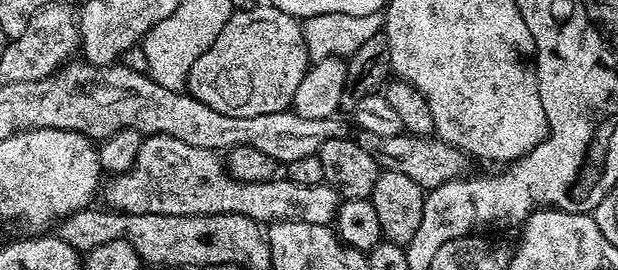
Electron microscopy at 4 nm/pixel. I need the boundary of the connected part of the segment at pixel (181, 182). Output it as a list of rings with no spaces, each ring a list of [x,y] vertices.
[[[150,134],[142,141],[133,166],[125,173],[116,175],[112,179],[114,182],[109,187],[104,187],[103,196],[105,194],[106,200],[110,202],[108,205],[114,211],[123,214],[242,214],[255,219],[258,224],[265,224],[270,220],[296,220],[320,226],[329,226],[336,219],[339,195],[330,186],[295,184],[284,176],[274,177],[271,182],[240,182],[227,173],[222,159],[220,162],[217,158],[220,157],[216,153],[210,153],[200,146],[189,146],[183,140],[175,140],[166,134]]]

